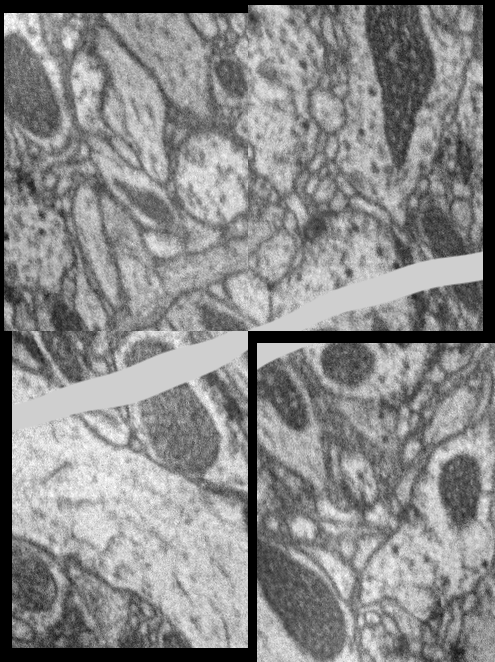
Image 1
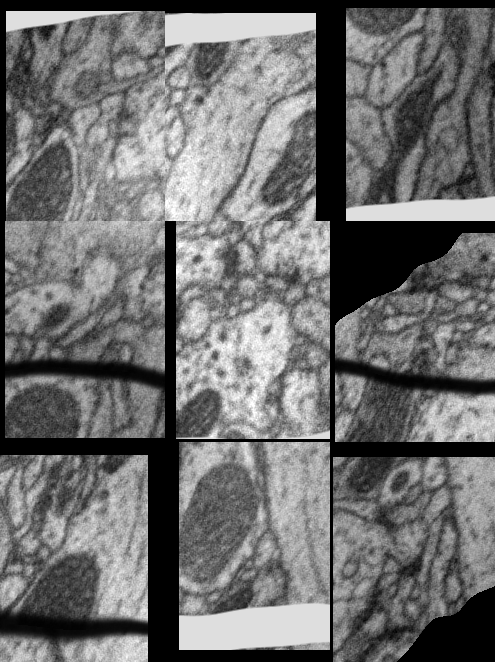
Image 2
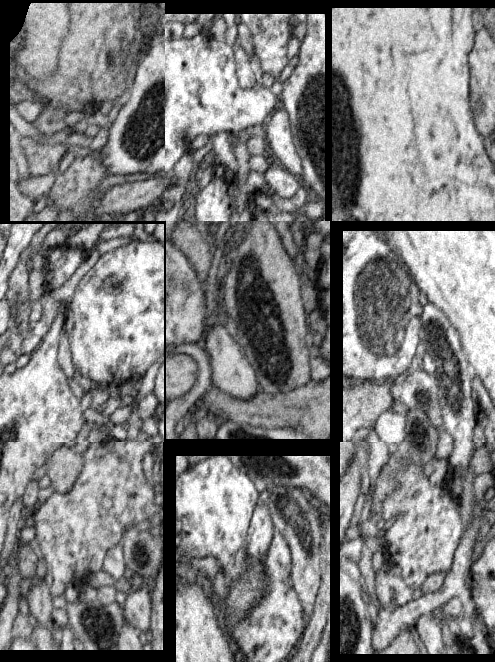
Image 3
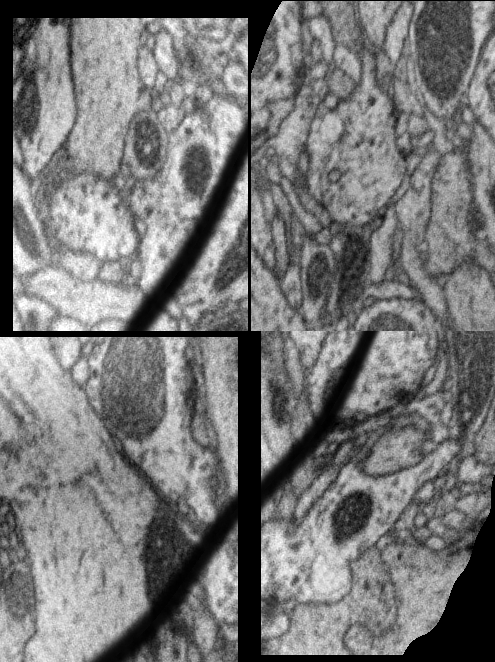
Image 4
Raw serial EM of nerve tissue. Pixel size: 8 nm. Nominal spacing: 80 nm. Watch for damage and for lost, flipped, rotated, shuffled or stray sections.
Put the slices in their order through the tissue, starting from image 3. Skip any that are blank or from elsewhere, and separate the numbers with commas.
3, 1, 4, 2

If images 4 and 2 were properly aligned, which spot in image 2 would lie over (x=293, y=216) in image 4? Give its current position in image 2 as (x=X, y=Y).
(x=404, y=545)

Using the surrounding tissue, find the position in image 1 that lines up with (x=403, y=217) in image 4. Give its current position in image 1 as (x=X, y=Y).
(x=95, y=275)

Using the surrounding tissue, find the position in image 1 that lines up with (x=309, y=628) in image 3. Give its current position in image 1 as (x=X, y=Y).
(x=63, y=95)

